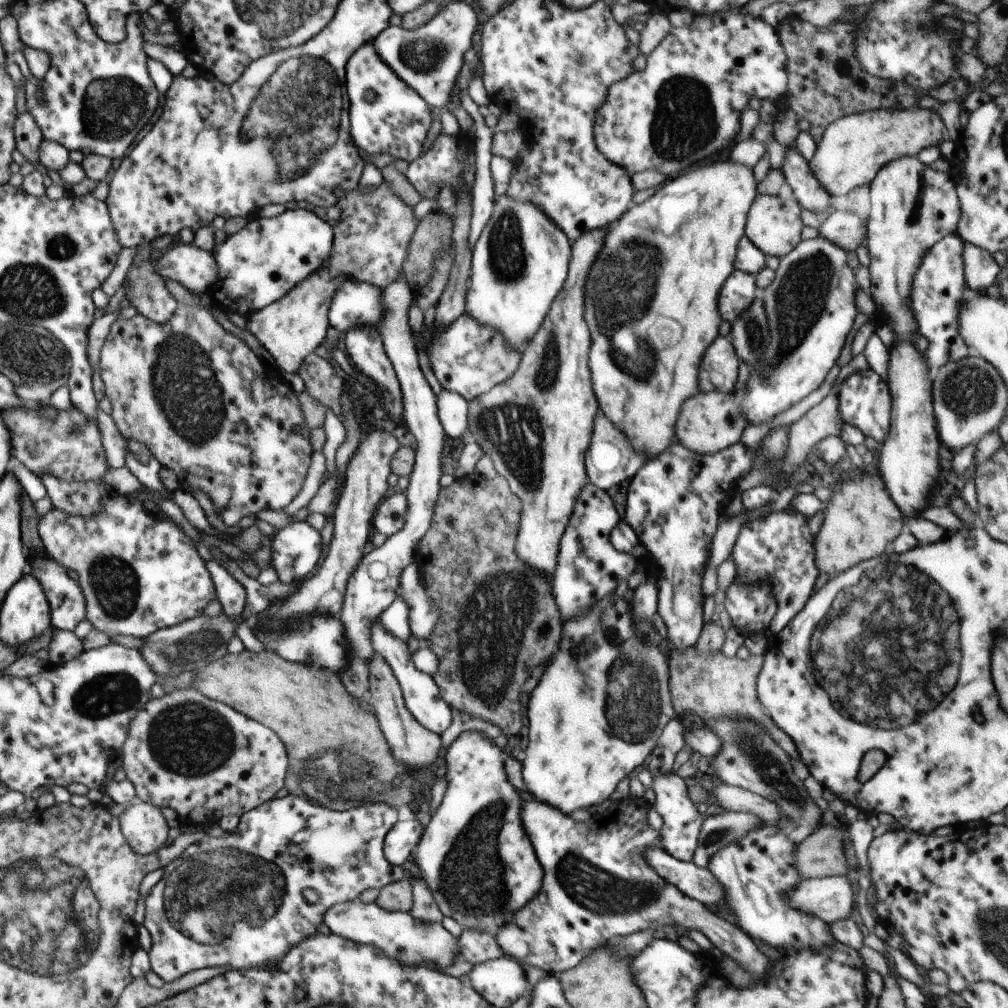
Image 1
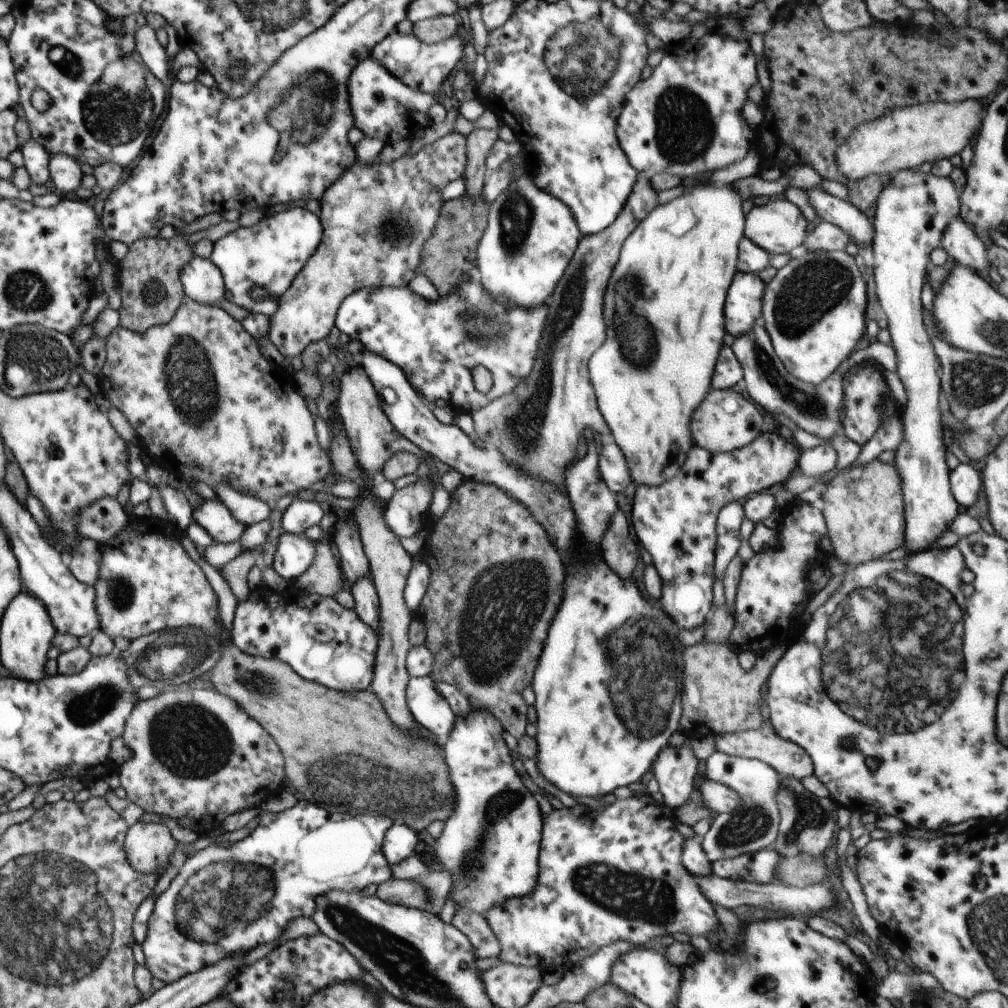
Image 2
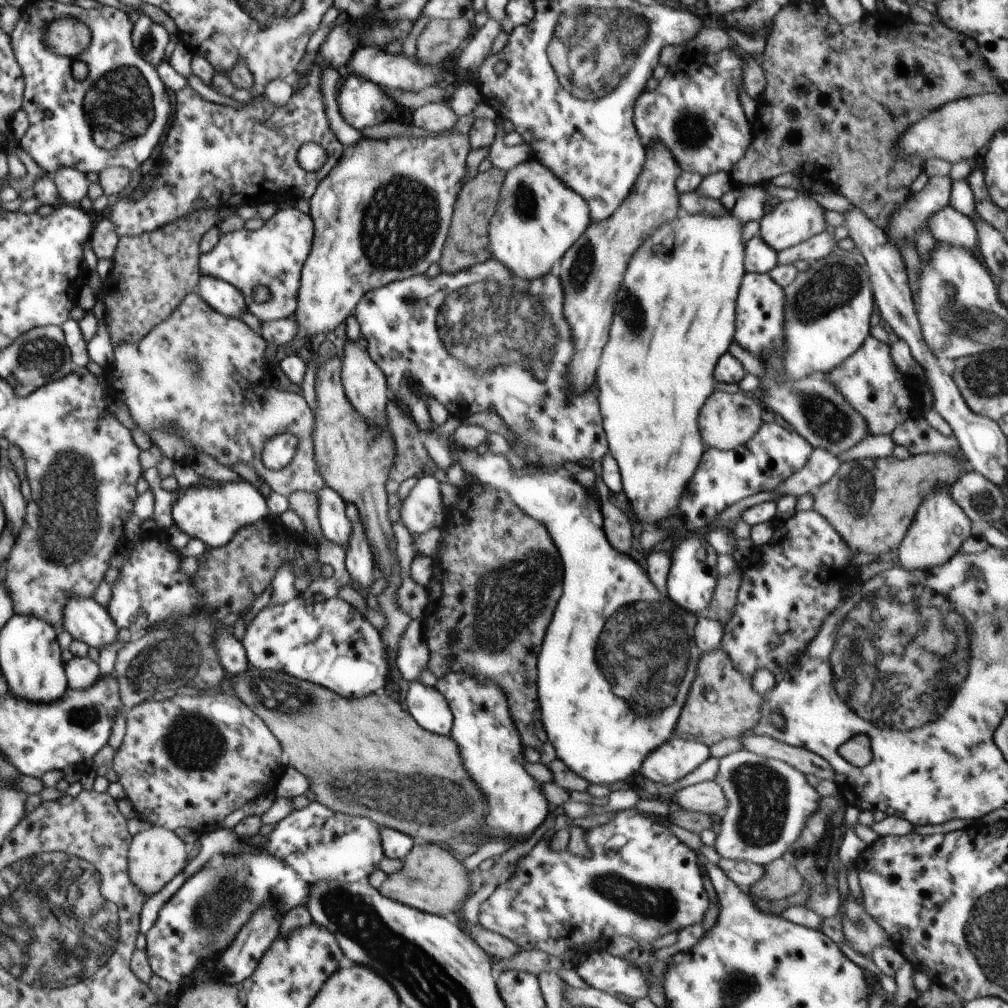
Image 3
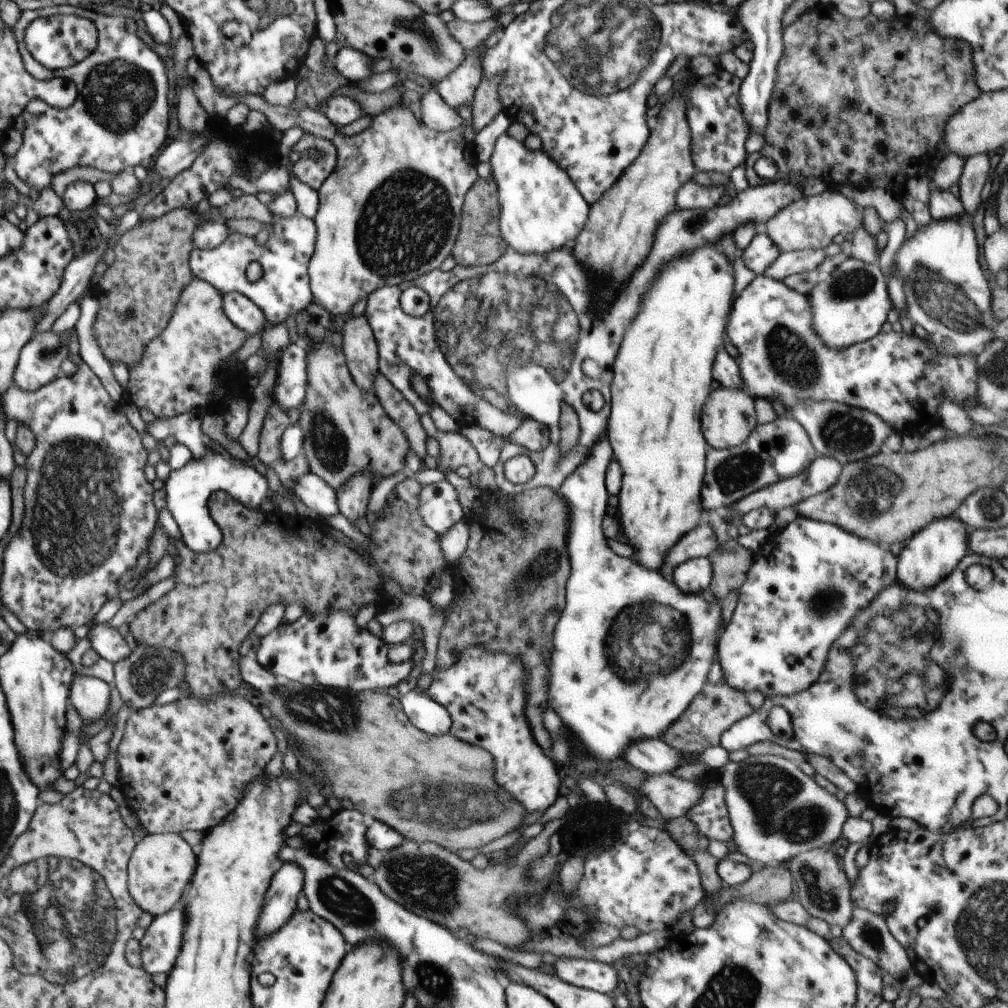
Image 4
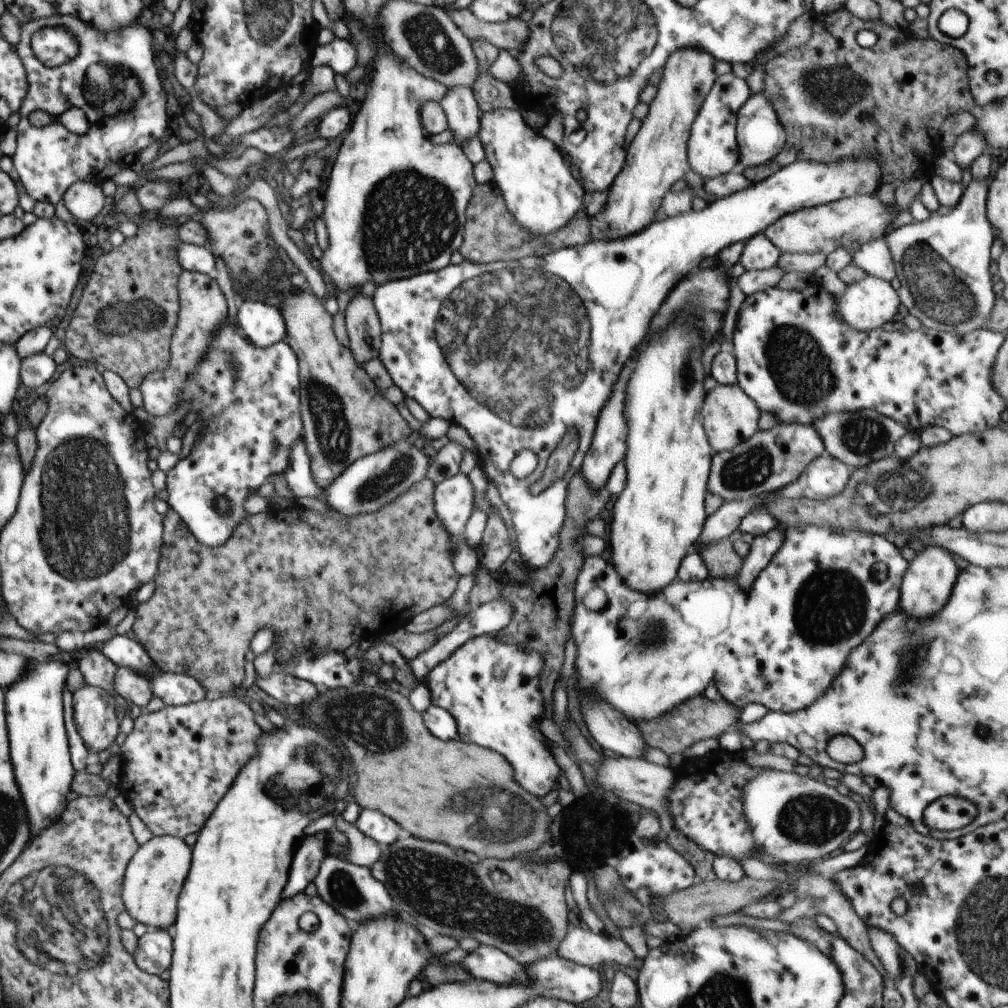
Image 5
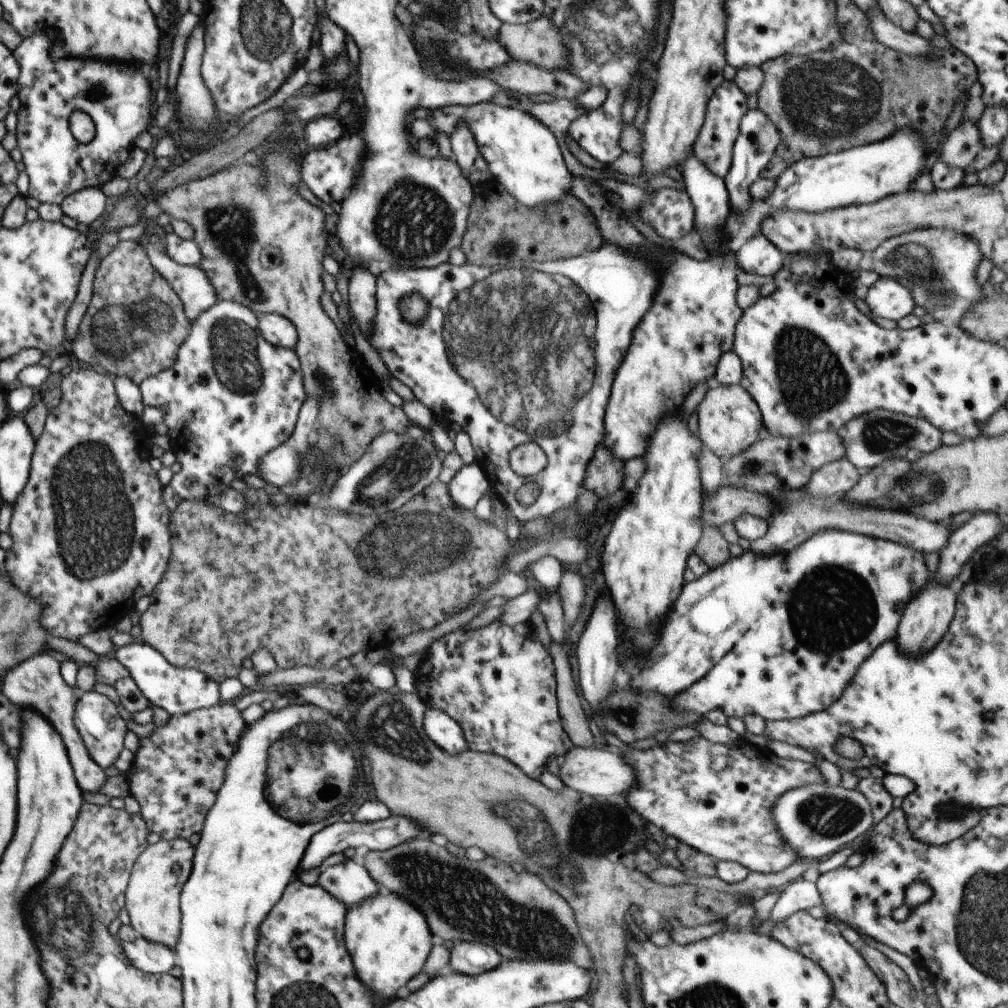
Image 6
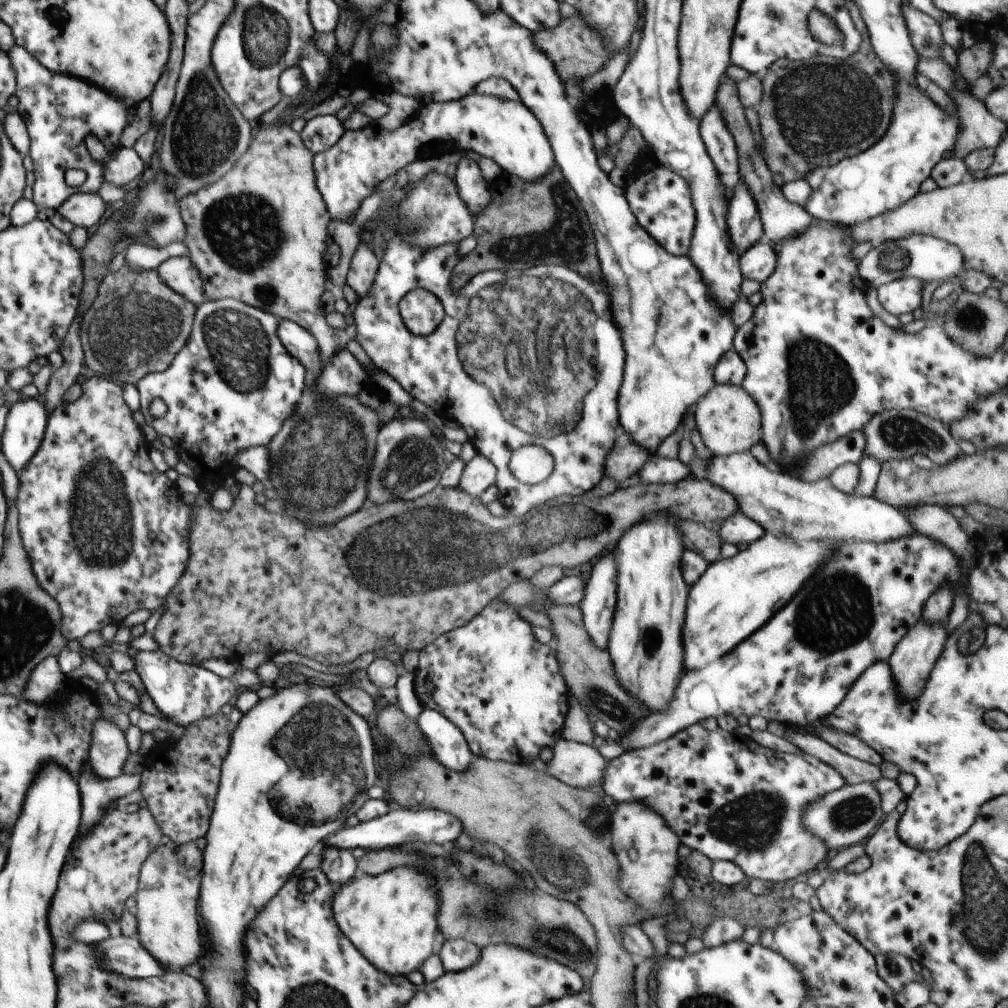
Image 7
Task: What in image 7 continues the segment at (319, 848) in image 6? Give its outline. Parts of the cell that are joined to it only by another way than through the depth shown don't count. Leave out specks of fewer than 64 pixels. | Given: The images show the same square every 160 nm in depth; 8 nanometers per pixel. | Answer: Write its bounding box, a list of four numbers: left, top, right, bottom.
[321,808,462,851]

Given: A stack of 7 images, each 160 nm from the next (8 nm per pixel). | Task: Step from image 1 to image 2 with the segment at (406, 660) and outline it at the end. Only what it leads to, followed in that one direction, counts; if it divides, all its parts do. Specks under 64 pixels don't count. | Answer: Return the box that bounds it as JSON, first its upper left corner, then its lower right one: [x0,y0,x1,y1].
[349,575,455,742]

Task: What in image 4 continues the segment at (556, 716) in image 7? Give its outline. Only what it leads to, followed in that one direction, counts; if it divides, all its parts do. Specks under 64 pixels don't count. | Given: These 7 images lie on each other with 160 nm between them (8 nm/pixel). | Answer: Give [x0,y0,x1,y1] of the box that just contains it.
[424,643,562,814]

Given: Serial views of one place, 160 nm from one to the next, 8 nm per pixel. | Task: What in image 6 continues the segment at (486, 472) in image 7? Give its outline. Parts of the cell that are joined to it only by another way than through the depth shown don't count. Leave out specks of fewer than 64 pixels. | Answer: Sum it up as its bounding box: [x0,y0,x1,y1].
[448,462,490,512]

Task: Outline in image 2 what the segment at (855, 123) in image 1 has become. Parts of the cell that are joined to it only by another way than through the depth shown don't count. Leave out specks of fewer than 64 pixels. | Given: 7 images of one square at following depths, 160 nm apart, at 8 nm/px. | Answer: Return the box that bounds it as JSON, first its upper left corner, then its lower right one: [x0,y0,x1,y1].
[835,101,984,182]

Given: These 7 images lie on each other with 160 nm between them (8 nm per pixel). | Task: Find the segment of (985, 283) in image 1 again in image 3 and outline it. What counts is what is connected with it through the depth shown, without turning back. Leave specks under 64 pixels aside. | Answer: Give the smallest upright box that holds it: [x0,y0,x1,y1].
[928,206,979,252]

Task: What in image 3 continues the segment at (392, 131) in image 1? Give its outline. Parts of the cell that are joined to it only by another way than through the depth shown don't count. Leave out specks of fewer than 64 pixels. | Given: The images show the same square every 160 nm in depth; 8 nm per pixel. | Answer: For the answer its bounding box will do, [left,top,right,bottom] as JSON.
[337,73,399,131]

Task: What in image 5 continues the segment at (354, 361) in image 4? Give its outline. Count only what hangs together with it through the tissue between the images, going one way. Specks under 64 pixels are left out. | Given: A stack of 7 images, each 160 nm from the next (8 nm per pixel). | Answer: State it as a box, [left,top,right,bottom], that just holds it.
[345,291,381,366]

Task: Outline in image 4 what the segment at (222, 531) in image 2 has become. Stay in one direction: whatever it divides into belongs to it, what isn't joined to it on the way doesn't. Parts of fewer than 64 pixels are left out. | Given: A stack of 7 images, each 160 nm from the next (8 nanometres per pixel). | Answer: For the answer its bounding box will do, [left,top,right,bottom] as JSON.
[165,448,268,553]

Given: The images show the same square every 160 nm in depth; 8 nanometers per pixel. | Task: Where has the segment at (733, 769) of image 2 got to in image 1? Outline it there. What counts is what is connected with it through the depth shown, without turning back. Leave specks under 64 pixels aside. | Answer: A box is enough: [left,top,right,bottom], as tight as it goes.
[692,811,762,868]

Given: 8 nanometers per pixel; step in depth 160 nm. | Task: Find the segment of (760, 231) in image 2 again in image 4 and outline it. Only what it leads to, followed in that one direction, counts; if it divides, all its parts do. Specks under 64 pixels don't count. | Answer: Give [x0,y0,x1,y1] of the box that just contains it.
[763,188,863,252]

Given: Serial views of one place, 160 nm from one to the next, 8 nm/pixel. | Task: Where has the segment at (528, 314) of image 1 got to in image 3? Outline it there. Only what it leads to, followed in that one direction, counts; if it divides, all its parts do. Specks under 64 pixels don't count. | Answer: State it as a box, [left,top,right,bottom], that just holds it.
[489,160,590,282]

